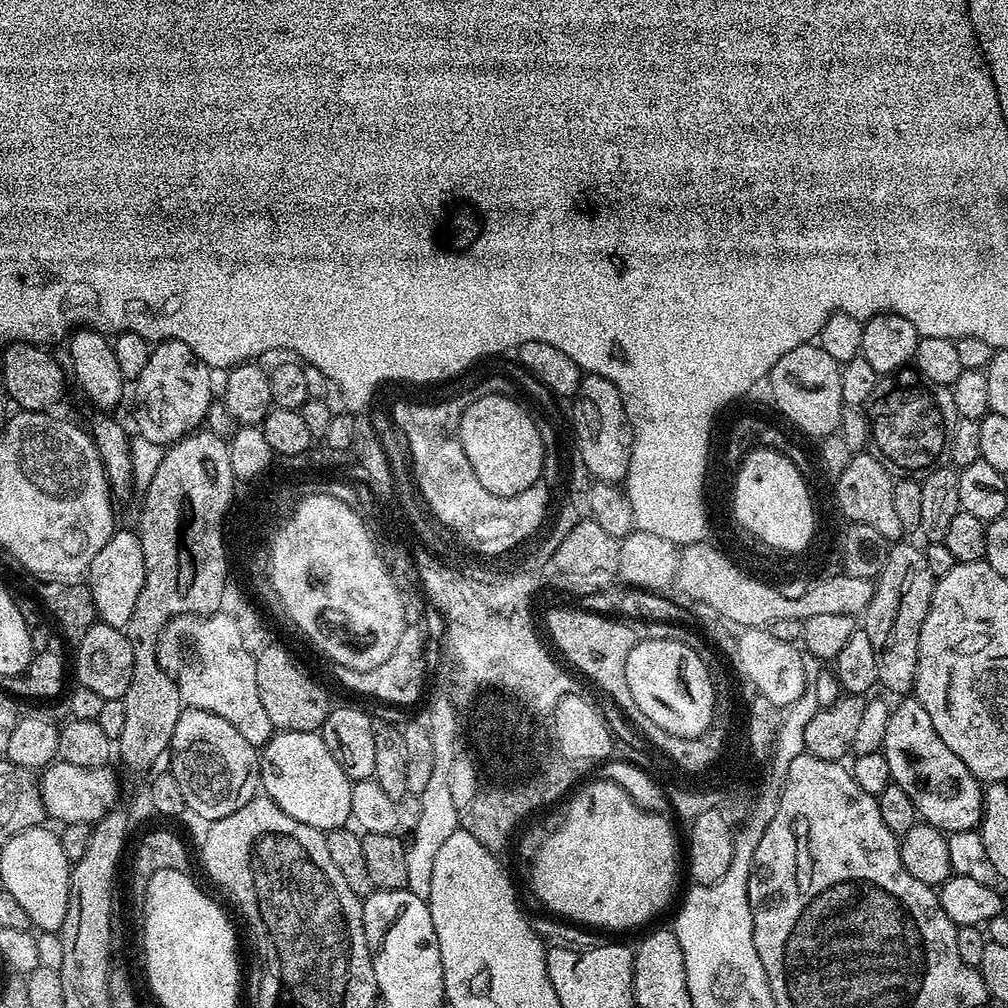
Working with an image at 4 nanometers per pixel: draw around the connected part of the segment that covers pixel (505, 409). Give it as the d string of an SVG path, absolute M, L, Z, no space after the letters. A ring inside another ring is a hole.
M504 396L478 398L461 416L459 436L465 448L466 458L474 468L479 482L486 490L498 496L516 495L541 479L544 460L544 444L537 428L537 421L519 404L519 399Z

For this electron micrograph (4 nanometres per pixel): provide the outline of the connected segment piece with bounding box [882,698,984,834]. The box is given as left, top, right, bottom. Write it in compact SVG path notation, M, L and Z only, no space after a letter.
M915 698L901 700L904 701L897 708L895 705L889 711L882 749L886 763L890 765L892 783L910 794L910 802L914 802L917 817L923 823L932 824L945 834L968 832L971 828L973 831L984 814L981 781L970 774L966 762L942 742L938 730L934 730L934 722L930 722L930 714L926 714L926 706Z

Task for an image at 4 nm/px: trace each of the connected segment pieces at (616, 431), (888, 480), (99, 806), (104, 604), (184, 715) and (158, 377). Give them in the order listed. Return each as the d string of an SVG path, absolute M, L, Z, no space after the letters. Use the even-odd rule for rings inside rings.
M585 375L570 405L576 448L580 451L580 460L589 477L611 484L627 481L632 453L632 424L628 420L618 386L601 376Z
M868 450L853 455L846 470L842 470L842 474L835 477L834 484L836 484L836 504L840 507L841 514L845 516L845 521L871 526L889 542L899 541L903 537L900 535L905 535L906 530L902 526L902 521L894 511L894 476L879 455Z
M53 762L43 769L39 777L40 793L45 813L61 825L86 824L95 825L107 812L117 807L116 799L120 796L120 784L112 773L111 767L83 768L70 766L63 762Z
M113 531L110 542L106 542L106 546L102 546L98 554L94 554L92 563L88 565L86 583L93 594L99 623L124 630L130 622L130 614L134 614L138 594L142 594L146 566L142 558L142 542L139 535L135 531L120 531Z
M185 707L178 718L178 726L174 726L170 757L170 771L182 789L184 807L189 813L201 816L204 822L218 818L226 818L226 814L234 814L234 810L242 810L246 802L250 802L261 791L260 783L260 752L226 718L218 718L218 714L207 712L201 708Z
M168 340L157 345L136 382L136 430L150 442L170 446L203 425L214 399L213 373L185 343Z

